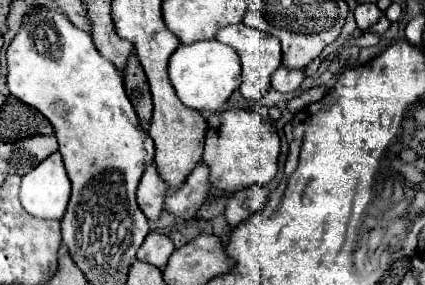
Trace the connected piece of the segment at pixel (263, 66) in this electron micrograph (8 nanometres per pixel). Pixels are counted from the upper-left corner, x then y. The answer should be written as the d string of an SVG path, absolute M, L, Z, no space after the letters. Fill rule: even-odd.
M236 24L236 26L226 26L216 34L216 40L222 44L228 44L236 50L242 62L242 84L240 84L240 94L248 100L258 100L264 96L266 88L270 86L270 76L272 72L280 66L282 62L282 52L280 52L280 40L272 34L264 34L256 28L250 28L246 24Z

